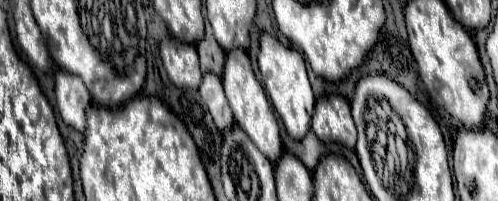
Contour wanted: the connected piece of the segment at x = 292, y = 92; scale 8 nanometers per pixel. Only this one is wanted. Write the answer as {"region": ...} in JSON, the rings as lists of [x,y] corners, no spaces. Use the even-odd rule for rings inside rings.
{"region":[[[261,34],[259,44],[261,44],[259,46],[259,72],[261,72],[261,80],[267,88],[267,94],[271,98],[271,104],[277,110],[277,114],[281,116],[287,134],[295,140],[303,140],[303,136],[309,132],[311,114],[313,114],[313,106],[315,106],[315,96],[313,96],[313,90],[311,90],[311,84],[307,78],[307,70],[305,70],[305,60],[297,50],[283,46],[271,34]]]}

